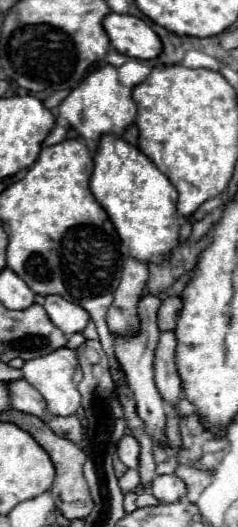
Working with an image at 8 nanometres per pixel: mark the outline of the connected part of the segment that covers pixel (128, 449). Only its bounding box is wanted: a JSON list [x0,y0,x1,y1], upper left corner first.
[119,435,139,469]

